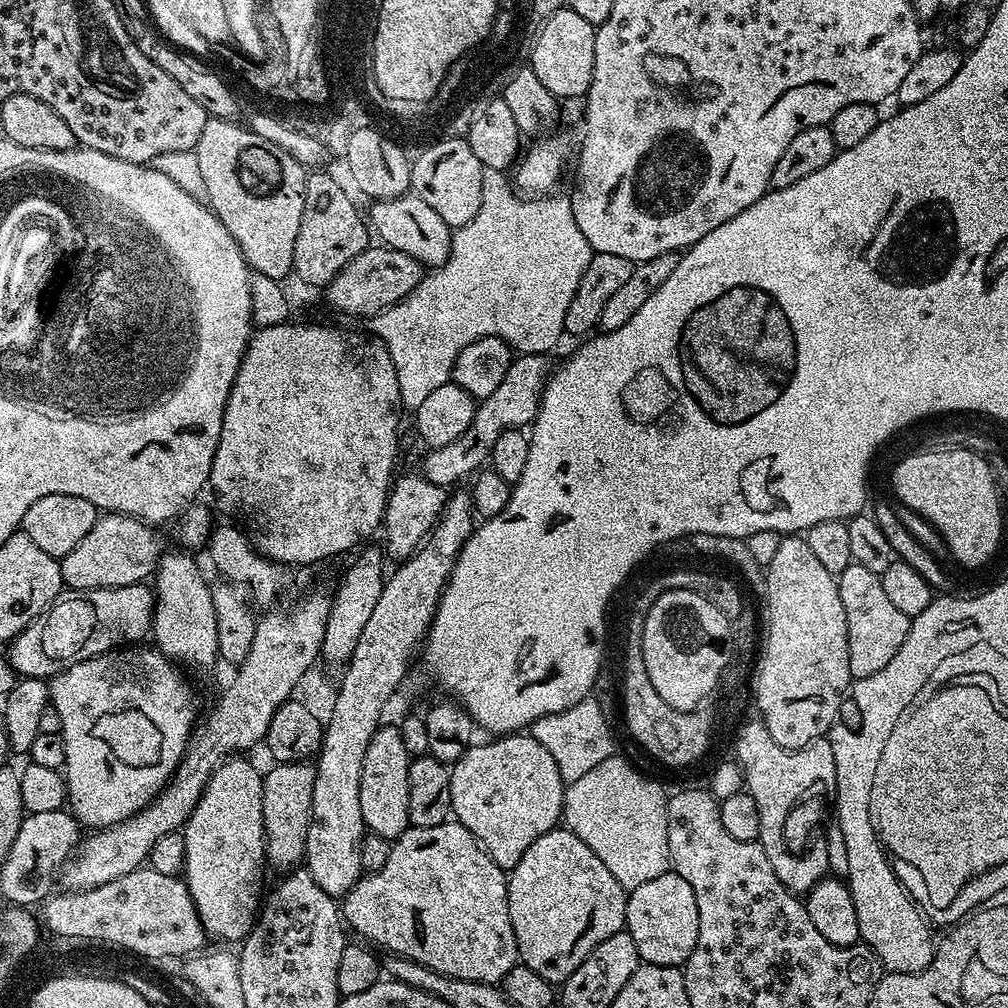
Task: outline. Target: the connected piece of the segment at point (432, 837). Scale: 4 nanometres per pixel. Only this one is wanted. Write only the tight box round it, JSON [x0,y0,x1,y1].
[342,822,518,985]

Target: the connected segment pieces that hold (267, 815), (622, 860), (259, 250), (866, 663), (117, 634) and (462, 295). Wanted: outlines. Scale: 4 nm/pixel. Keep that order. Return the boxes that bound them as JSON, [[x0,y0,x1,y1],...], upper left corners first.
[[262,763,315,870],[562,754,669,890],[194,118,306,282],[836,563,912,680],[7,583,154,678],[371,168,592,410]]

